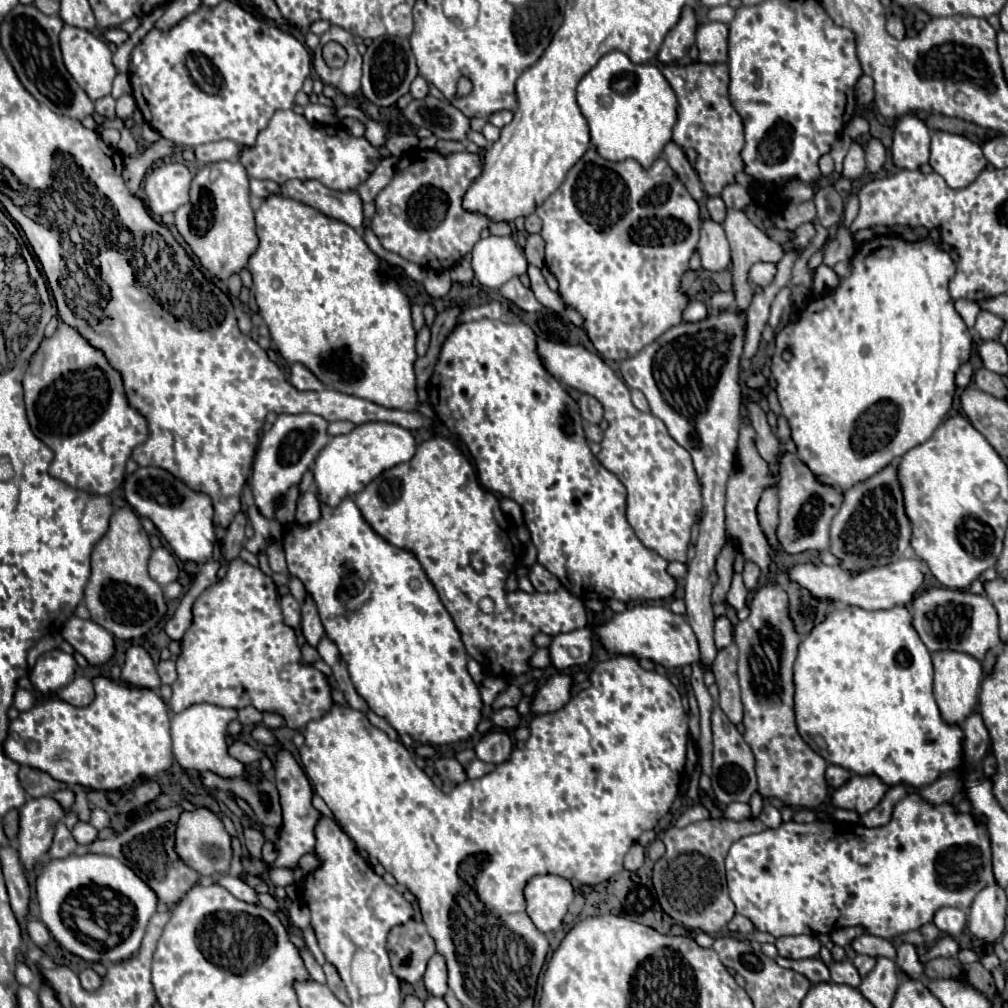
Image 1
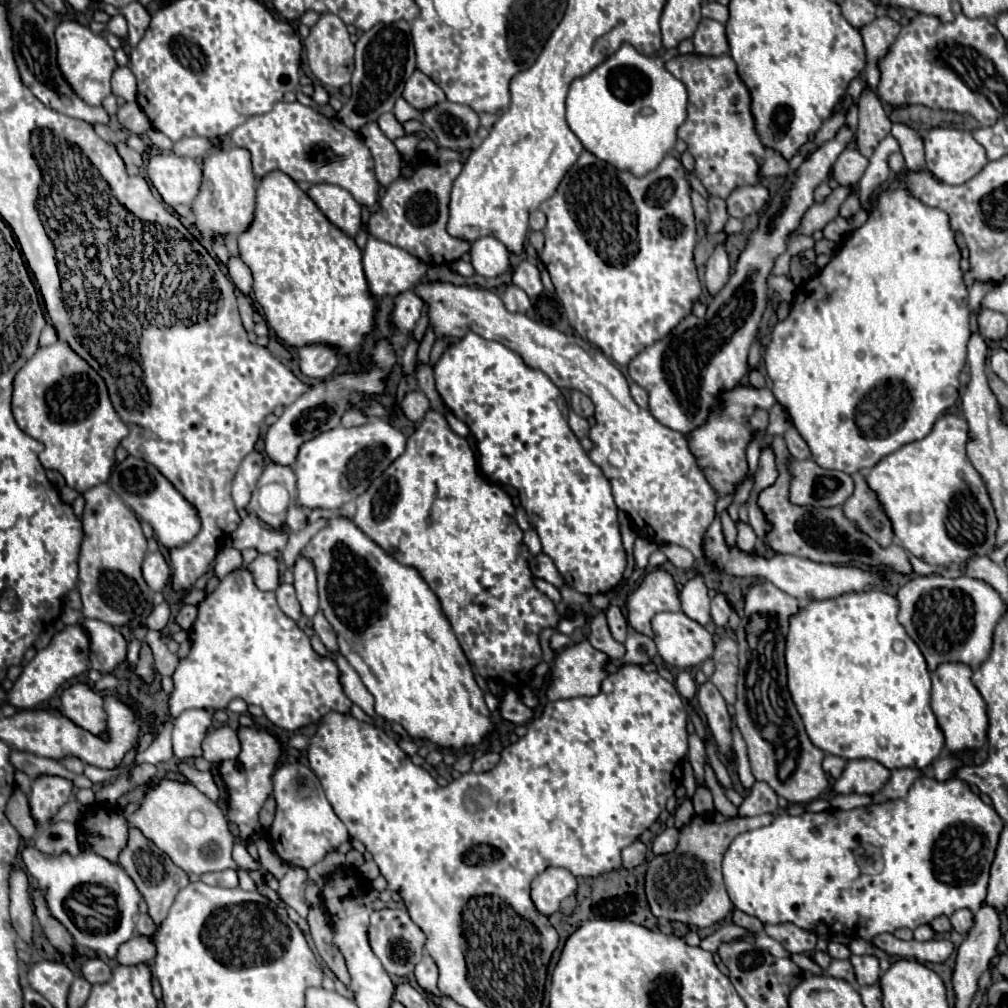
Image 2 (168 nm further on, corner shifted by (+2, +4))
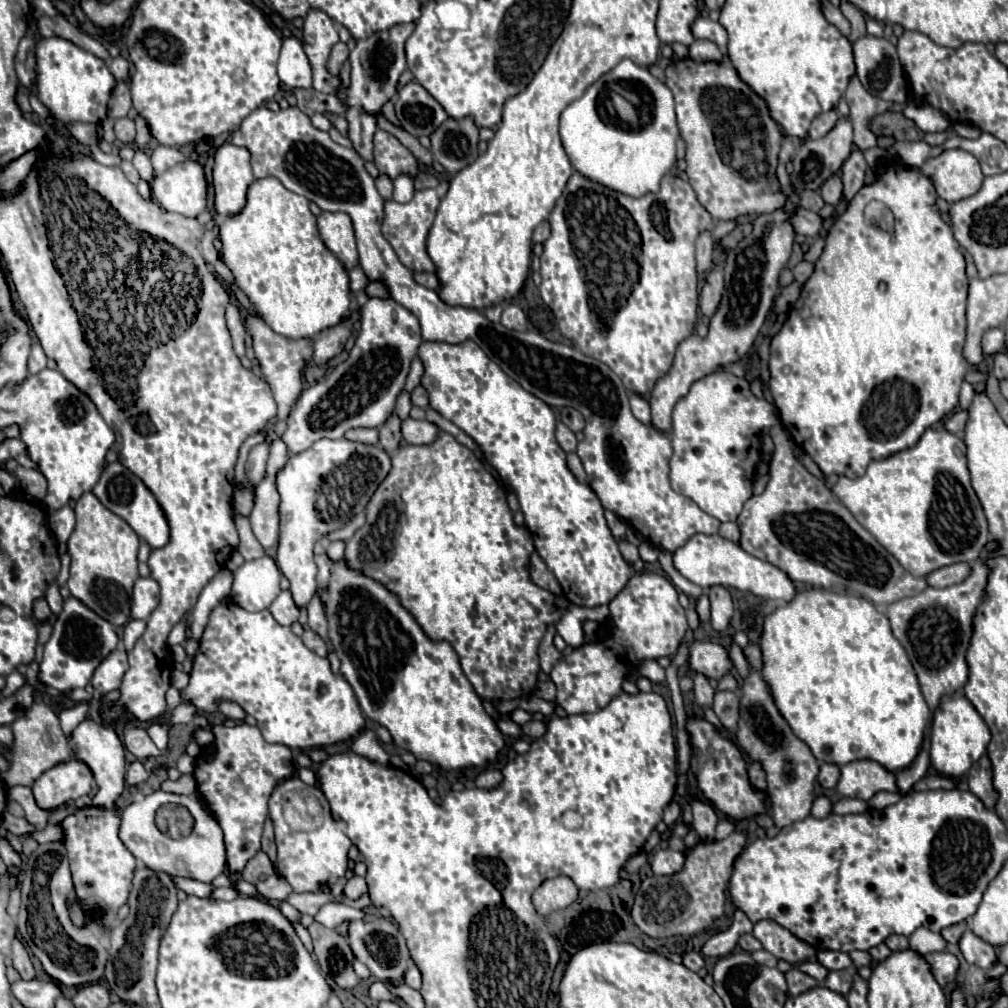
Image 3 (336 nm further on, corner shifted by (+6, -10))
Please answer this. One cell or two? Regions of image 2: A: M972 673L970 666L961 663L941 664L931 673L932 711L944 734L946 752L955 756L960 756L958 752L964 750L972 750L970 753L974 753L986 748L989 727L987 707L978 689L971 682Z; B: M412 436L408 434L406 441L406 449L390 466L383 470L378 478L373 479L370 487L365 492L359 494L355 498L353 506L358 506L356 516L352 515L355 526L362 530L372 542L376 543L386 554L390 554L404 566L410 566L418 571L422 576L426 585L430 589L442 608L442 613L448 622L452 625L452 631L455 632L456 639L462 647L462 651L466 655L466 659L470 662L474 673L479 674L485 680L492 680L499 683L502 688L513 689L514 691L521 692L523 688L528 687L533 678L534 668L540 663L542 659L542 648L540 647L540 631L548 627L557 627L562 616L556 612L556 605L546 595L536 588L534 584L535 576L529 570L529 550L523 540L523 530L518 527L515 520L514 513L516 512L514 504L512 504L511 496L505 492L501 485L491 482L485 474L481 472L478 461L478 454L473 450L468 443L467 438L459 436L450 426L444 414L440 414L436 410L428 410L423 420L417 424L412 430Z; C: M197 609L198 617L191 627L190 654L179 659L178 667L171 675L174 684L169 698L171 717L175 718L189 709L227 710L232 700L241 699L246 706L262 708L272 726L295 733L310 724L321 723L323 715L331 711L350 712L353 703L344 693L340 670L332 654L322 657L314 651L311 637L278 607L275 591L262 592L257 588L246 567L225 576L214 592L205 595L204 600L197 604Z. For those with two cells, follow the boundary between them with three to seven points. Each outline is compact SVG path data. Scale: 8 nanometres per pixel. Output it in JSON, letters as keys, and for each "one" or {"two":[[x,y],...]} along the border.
{"A":"one","B":"one","C":"one"}

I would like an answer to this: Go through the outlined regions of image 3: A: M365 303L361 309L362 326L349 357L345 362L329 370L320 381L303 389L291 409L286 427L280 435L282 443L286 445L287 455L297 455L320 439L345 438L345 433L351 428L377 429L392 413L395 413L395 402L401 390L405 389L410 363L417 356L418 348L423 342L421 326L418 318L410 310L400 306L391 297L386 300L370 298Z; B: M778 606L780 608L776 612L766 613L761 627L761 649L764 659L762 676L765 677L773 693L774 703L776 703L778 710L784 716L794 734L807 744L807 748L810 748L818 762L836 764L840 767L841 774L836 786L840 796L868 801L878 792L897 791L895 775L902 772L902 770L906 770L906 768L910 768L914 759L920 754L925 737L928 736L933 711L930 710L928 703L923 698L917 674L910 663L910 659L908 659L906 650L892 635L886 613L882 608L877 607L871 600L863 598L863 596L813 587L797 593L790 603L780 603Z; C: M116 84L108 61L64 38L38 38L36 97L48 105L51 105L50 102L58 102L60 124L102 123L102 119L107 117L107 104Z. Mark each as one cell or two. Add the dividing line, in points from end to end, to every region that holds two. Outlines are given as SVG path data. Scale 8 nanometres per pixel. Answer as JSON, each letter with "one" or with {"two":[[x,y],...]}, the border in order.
{"A":"one","B":{"two":[[840,767],[844,763],[855,759],[869,759],[877,761],[894,775]]},"C":"one"}

